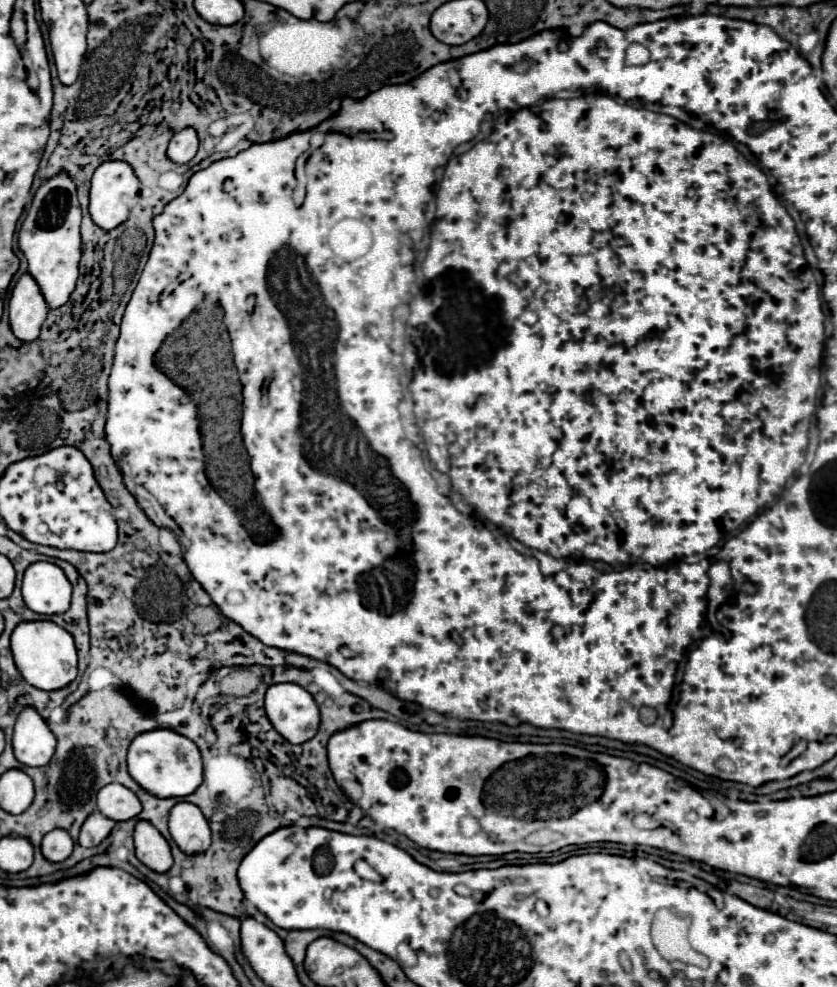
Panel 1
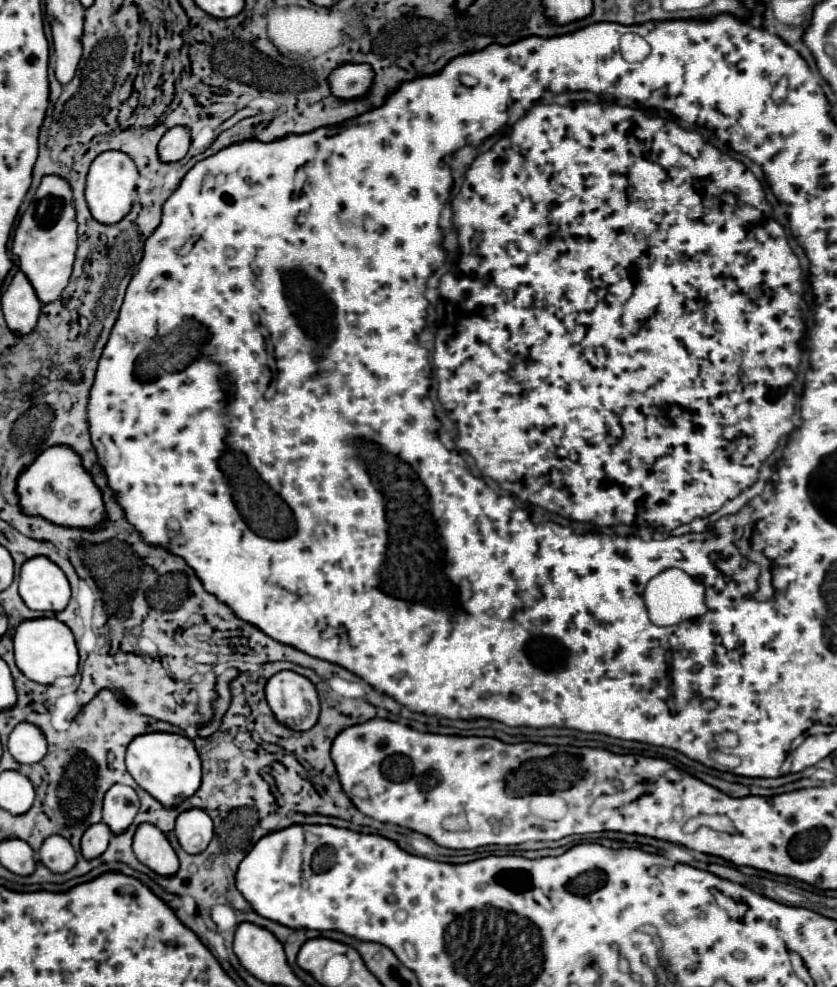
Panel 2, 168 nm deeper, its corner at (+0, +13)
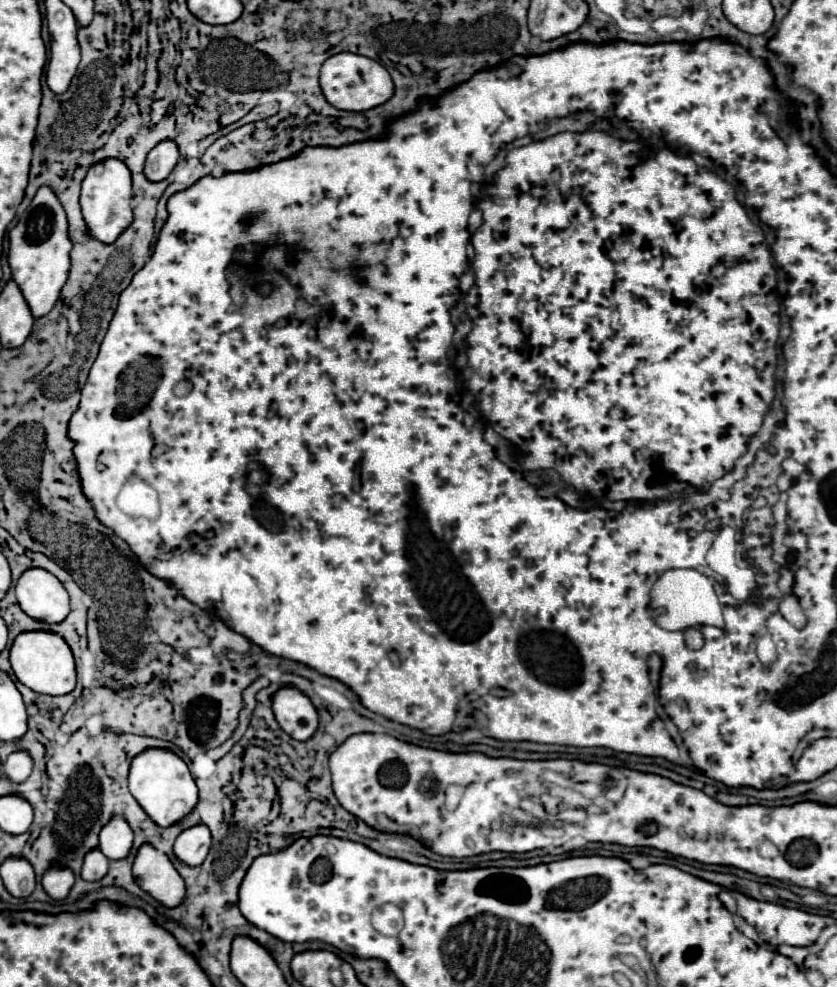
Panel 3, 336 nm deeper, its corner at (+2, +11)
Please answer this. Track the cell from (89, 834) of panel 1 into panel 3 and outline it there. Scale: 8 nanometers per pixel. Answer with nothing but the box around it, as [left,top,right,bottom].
[81,848,109,880]

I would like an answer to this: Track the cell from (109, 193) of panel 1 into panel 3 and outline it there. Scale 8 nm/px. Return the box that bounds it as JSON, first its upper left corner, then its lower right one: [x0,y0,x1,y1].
[81,158,133,244]

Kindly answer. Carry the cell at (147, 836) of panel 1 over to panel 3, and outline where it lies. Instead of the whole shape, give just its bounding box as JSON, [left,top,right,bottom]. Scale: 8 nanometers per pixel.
[133,844,185,908]

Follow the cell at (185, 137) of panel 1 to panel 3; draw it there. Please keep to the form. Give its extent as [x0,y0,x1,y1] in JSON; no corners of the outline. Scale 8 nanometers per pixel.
[145,140,179,182]

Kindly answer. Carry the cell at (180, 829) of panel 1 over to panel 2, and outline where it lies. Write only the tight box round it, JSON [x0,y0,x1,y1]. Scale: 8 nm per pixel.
[175,810,213,854]

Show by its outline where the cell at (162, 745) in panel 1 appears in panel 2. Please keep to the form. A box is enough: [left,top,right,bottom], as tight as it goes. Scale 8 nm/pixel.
[127,732,201,808]

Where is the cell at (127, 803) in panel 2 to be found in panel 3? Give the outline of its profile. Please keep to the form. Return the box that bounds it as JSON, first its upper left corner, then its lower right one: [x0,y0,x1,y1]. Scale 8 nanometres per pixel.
[99,816,133,860]

